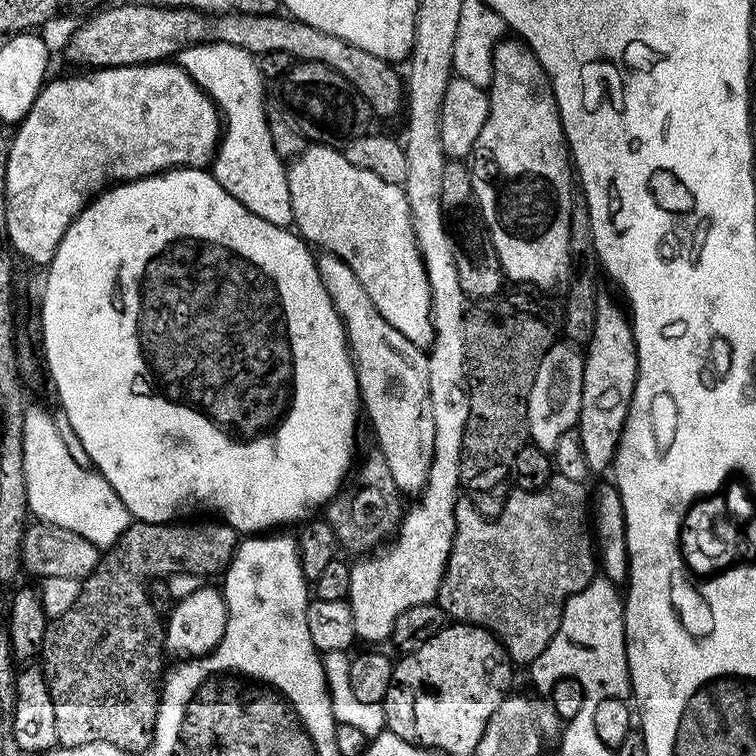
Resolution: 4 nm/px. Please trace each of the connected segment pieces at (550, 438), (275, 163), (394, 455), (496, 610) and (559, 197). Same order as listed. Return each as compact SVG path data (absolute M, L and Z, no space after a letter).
M557 342L542 358L536 371L534 386L528 399L528 434L531 443L550 450L562 438L562 434L573 431L580 418L582 402L582 374L584 373L584 352L575 344Z
M213 42L183 48L178 63L207 92L226 121L210 165L212 175L222 190L238 198L250 214L258 214L258 218L266 218L266 222L279 228L288 228L294 214L294 206L290 206L288 170L274 150L274 142L270 142L268 108L264 104L266 79L260 72L257 57L245 48Z
M316 256L320 281L326 286L330 298L340 315L348 335L348 346L360 382L362 408L368 411L368 420L376 431L378 451L386 458L390 474L401 493L419 493L427 482L435 453L435 424L432 413L428 356L410 338L398 334L386 318L370 302L370 294L362 290L362 282L336 256Z
M554 474L538 490L509 491L491 518L485 518L471 499L458 499L452 552L435 599L445 617L484 628L503 644L509 661L531 665L550 646L562 622L564 603L598 576L598 556L590 527L590 492L584 487L579 480Z
M519 38L501 40L496 45L492 61L494 74L486 89L486 126L482 126L478 142L474 142L470 153L470 171L478 216L488 229L488 240L500 259L499 271L507 279L509 276L520 284L533 284L536 288L556 288L559 284L561 287L567 281L572 267L568 243L574 199L574 165L570 159L568 141L564 138L564 127L560 121L552 83L542 62L538 62L531 48Z

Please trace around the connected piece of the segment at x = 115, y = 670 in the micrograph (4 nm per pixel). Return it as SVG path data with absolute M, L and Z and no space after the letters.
M141 520L132 522L128 529L117 538L116 544L108 548L101 555L98 566L93 570L91 576L81 583L78 602L74 602L74 606L70 610L66 610L66 614L53 616L49 619L46 638L40 647L39 659L42 661L44 677L47 678L48 685L50 686L50 698L54 702L54 722L58 726L56 743L59 747L76 747L92 742L108 742L113 746L118 746L119 749L129 754L135 754L135 752L147 753L151 749L152 735L156 729L156 715L158 714L158 706L160 705L161 685L158 681L165 671L164 656L166 657L166 649L164 646L164 633L166 628L162 623L161 613L156 612L155 606L151 604L145 584L149 580L160 577L169 578L179 572L185 572L199 578L216 576L219 572L226 571L228 563L231 560L233 563L238 556L238 533L236 529L223 522L216 522L217 524L188 523L192 522L169 522L167 524L151 524L150 522L142 522Z

